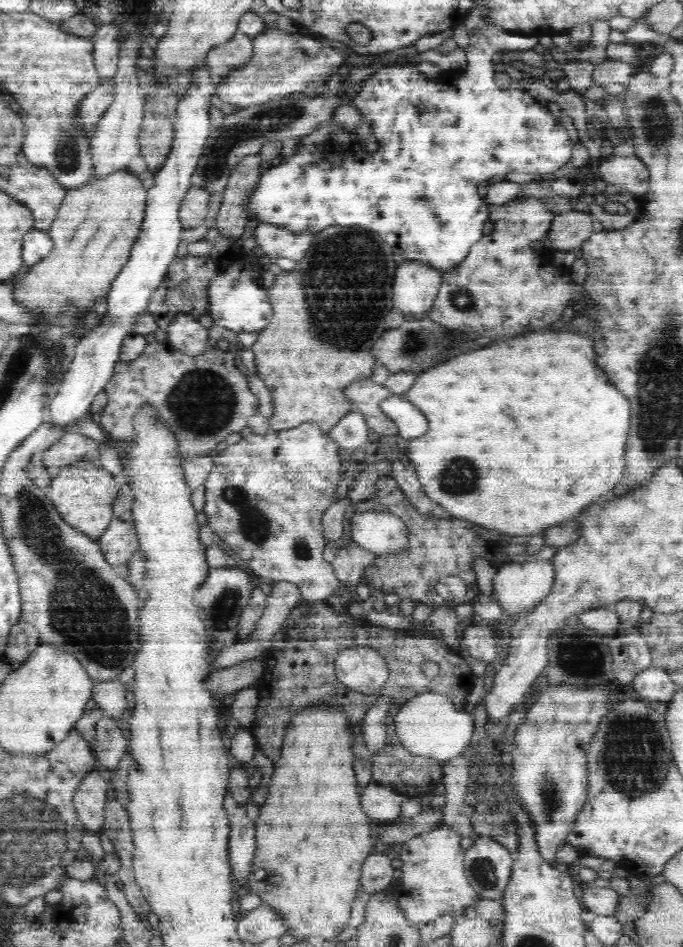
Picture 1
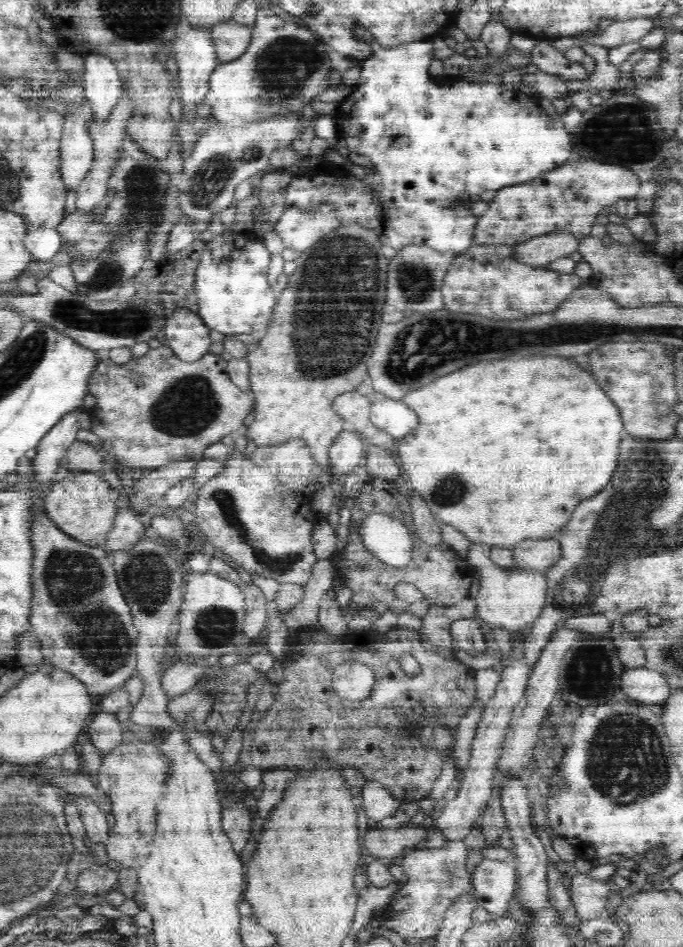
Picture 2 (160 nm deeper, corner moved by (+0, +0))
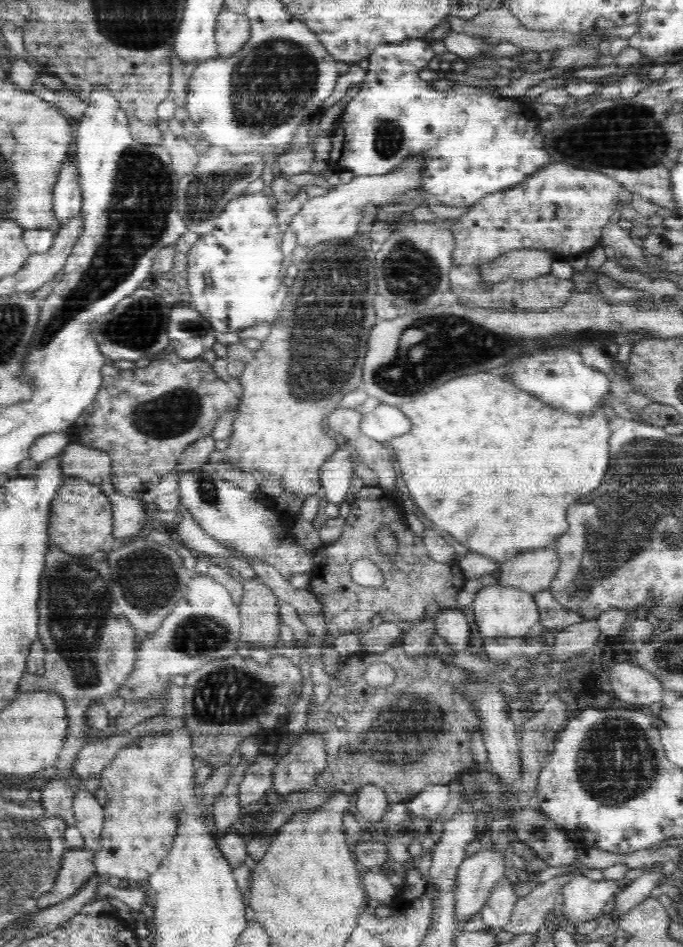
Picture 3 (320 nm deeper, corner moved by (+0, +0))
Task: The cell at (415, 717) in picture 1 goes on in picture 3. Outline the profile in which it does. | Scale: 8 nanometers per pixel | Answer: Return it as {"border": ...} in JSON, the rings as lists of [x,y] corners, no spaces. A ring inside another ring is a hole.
{"border":[[[429,785],[420,794],[409,798],[405,803],[411,815],[427,821],[437,820],[448,804],[448,785]]]}

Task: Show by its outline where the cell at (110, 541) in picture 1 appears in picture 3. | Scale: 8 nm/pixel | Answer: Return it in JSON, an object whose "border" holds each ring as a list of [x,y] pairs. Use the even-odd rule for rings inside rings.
{"border":[[[114,493],[109,499],[113,512],[112,539],[119,542],[136,535],[141,536],[147,524],[146,511],[141,499],[127,493]]]}

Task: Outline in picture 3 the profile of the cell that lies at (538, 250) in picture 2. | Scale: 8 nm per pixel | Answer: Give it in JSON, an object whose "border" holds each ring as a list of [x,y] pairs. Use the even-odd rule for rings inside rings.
{"border":[[[520,248],[507,252],[480,267],[482,267],[482,279],[489,283],[505,277],[528,279],[537,278],[540,274],[550,274],[553,262],[551,250]]]}

